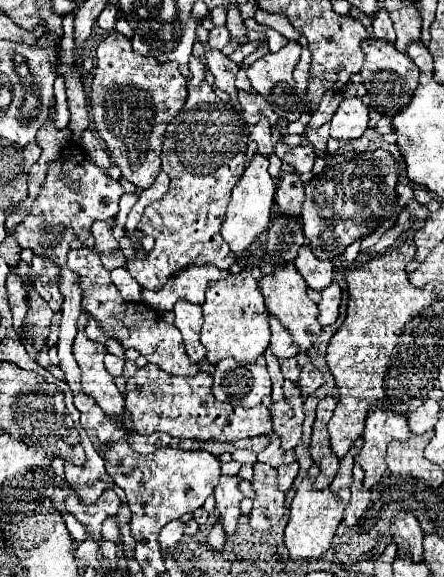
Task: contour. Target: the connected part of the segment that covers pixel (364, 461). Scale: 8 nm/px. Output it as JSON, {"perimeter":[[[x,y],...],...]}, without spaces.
{"perimeter":[[[372,408],[366,418],[364,430],[364,446],[356,456],[356,464],[364,470],[364,486],[370,490],[386,470],[386,448],[392,440],[408,440],[410,430],[406,424],[406,416],[394,414],[390,410]]]}

